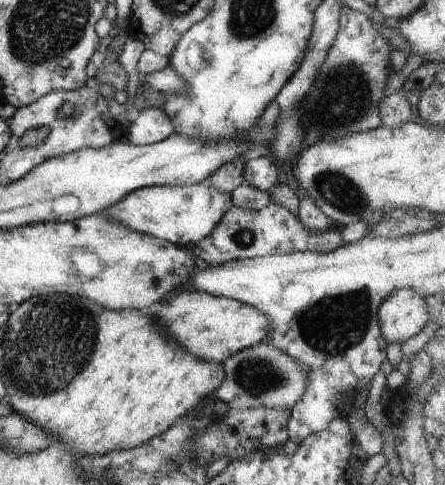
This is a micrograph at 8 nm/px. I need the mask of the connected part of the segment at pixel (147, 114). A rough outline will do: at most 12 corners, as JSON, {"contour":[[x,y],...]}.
{"contour":[[160,107],[142,109],[128,127],[133,145],[149,145],[174,133]]}

